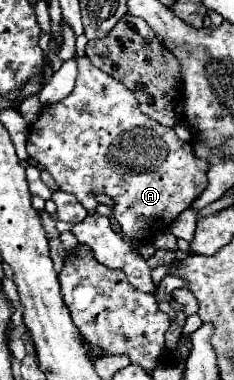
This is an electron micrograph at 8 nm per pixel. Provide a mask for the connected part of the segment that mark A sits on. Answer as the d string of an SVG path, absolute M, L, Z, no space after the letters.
M76 57L76 61L78 77L74 91L56 105L42 107L38 121L30 129L26 151L54 177L62 191L76 195L86 211L92 211L94 197L104 193L116 203L114 219L120 223L124 235L150 241L152 235L164 231L206 189L206 167L194 157L190 143L176 137L174 129L144 117L134 93L122 81L96 69L88 57Z

